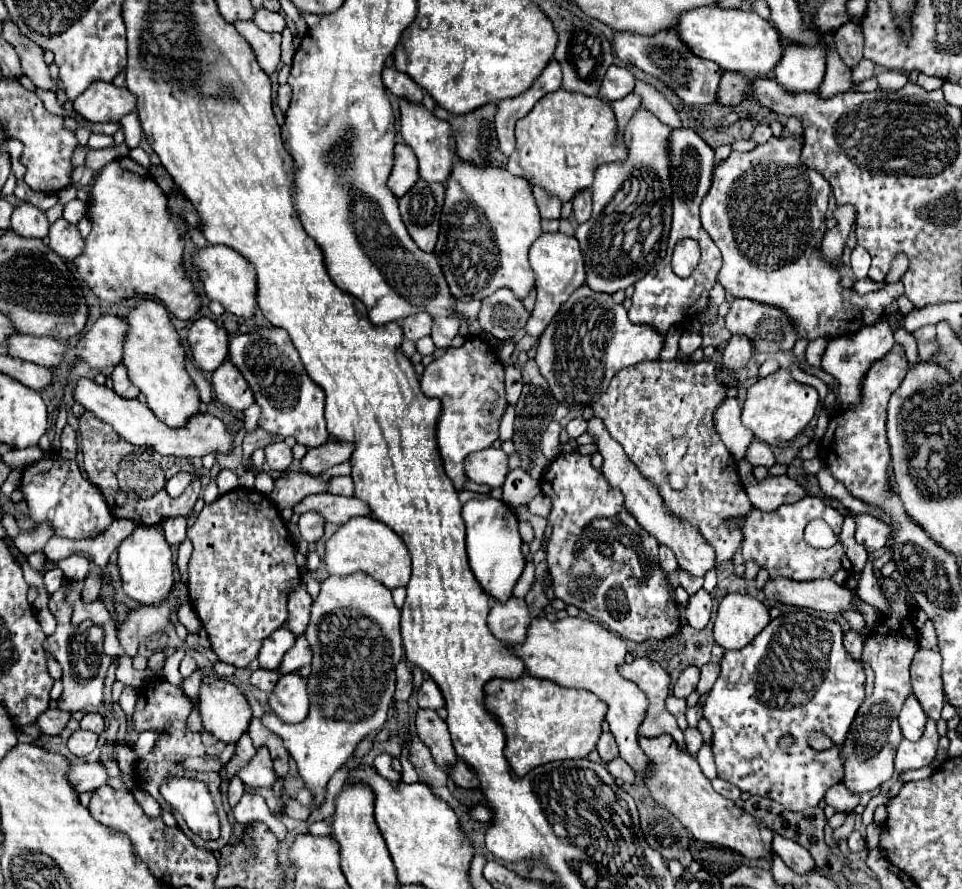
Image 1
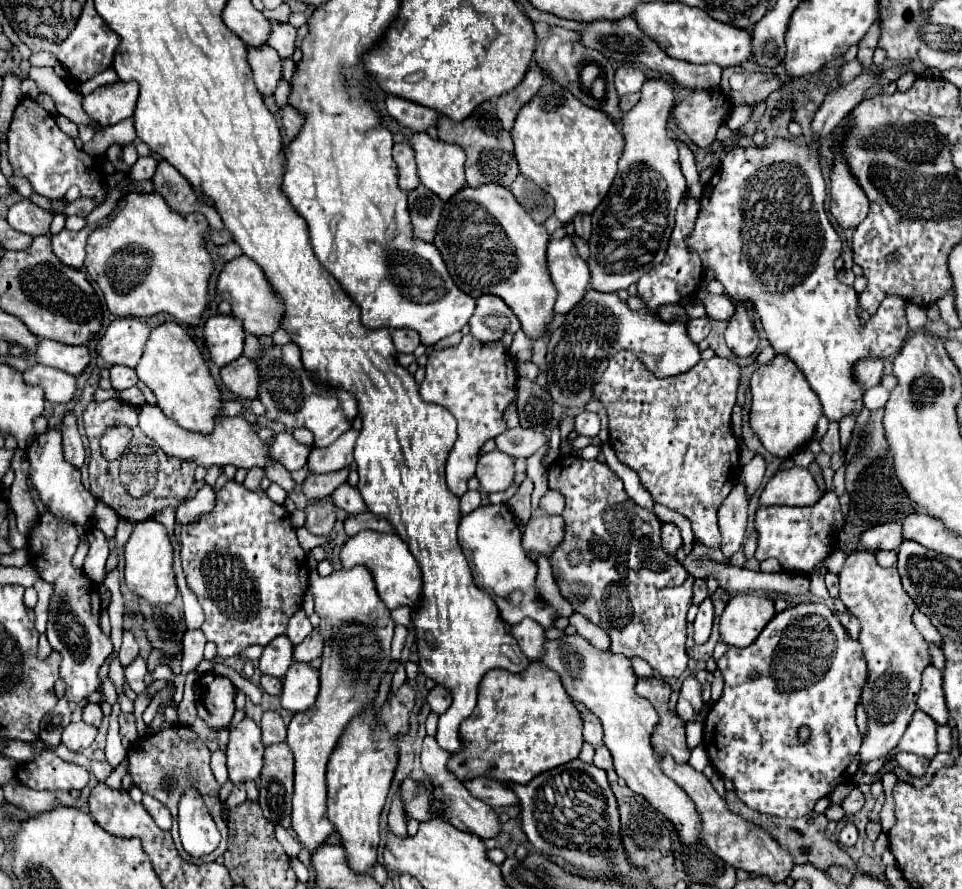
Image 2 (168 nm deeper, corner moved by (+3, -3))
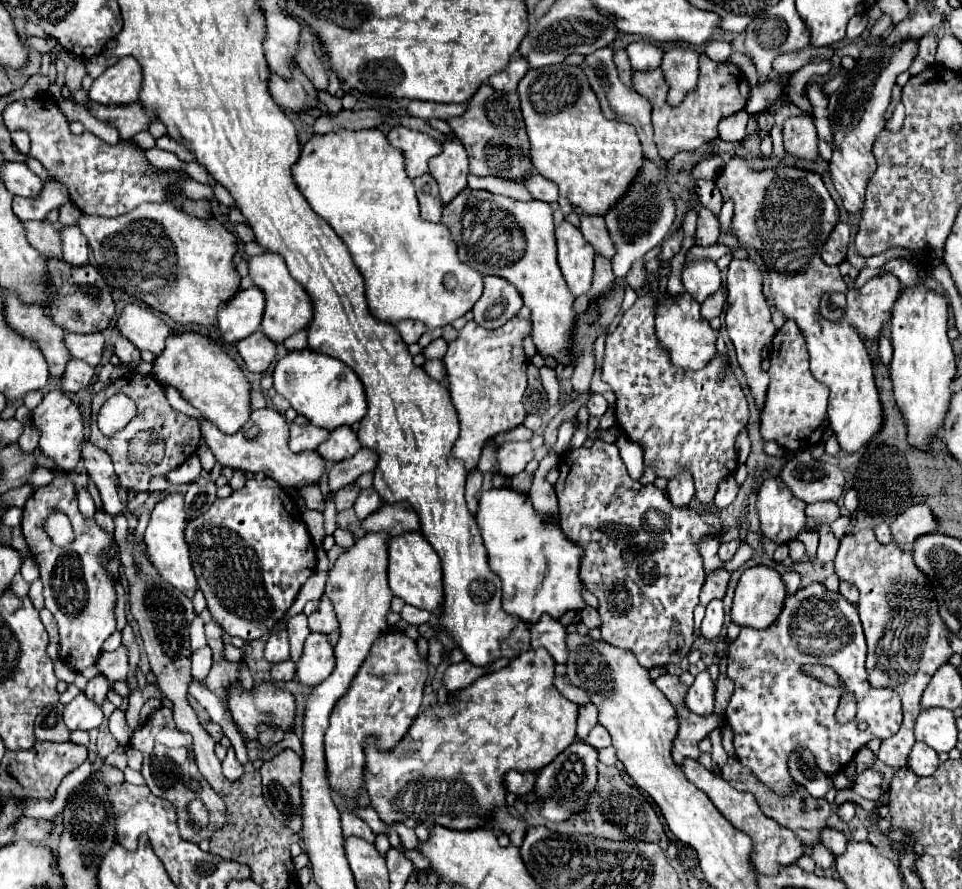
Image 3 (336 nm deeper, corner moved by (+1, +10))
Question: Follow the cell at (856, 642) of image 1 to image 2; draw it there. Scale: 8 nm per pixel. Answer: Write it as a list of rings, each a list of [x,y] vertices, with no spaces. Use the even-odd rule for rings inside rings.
[[[839,614],[839,622],[843,624],[843,628],[845,628],[845,632],[853,638],[853,640],[857,640],[859,638],[859,620],[853,616],[853,614]]]

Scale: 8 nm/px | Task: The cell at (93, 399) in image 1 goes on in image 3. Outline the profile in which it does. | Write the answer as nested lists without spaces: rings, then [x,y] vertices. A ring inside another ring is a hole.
[[[273,407],[253,411],[245,429],[251,429],[251,427],[259,427],[259,437],[253,441],[245,439],[245,431],[237,431],[235,435],[225,435],[213,423],[201,421],[201,433],[207,439],[209,449],[213,451],[215,459],[221,465],[229,465],[233,469],[243,469],[243,471],[251,471],[251,473],[263,471],[267,477],[277,479],[277,483],[281,483],[281,487],[293,487],[293,489],[317,485],[321,481],[321,477],[325,473],[325,459],[319,455],[319,451],[293,453],[289,449],[289,423],[285,421],[283,413],[275,411]]]

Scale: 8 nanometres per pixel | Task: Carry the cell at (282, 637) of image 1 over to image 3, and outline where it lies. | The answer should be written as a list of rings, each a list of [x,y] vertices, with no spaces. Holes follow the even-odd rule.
[[[277,629],[271,633],[267,645],[265,645],[265,659],[269,663],[281,663],[289,659],[289,639],[287,629]]]

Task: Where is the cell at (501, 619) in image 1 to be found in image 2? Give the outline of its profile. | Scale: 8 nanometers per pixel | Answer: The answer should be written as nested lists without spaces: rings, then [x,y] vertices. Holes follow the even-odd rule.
[[[525,618],[519,624],[509,626],[511,636],[517,640],[519,648],[523,650],[523,654],[531,660],[535,660],[541,652],[543,652],[543,642],[545,642],[545,634],[543,634],[543,626],[539,626],[535,620]]]

